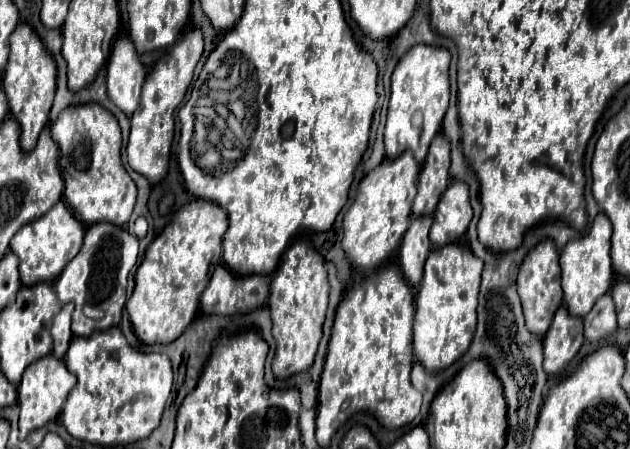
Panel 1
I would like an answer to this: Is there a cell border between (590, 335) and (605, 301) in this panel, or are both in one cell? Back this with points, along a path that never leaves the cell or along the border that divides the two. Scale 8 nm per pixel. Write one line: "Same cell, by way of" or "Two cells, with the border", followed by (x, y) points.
Same cell, by way of (606, 311)

